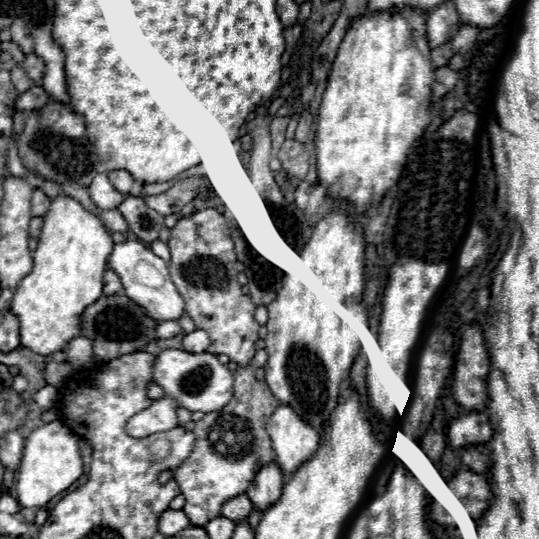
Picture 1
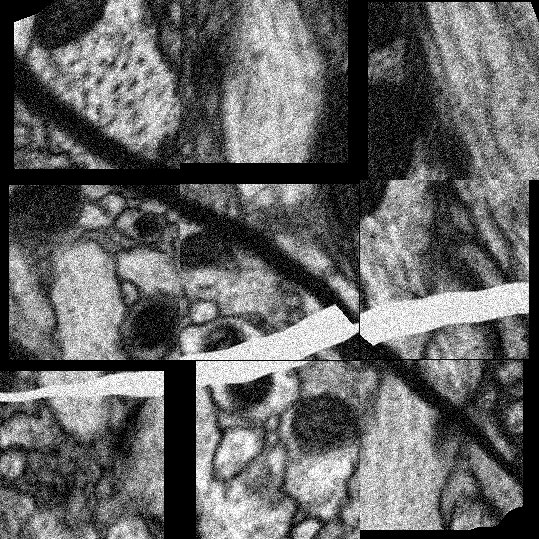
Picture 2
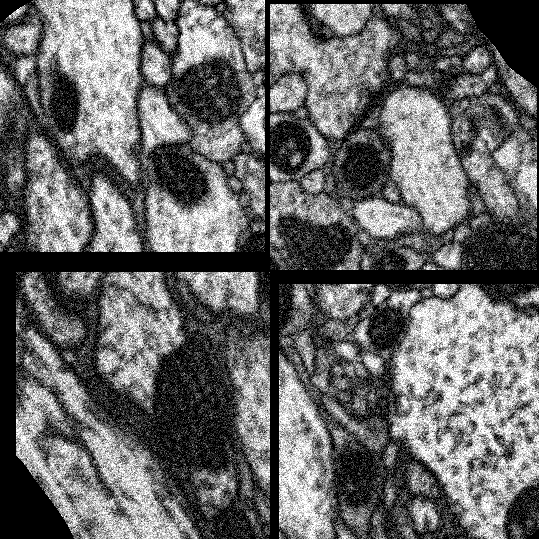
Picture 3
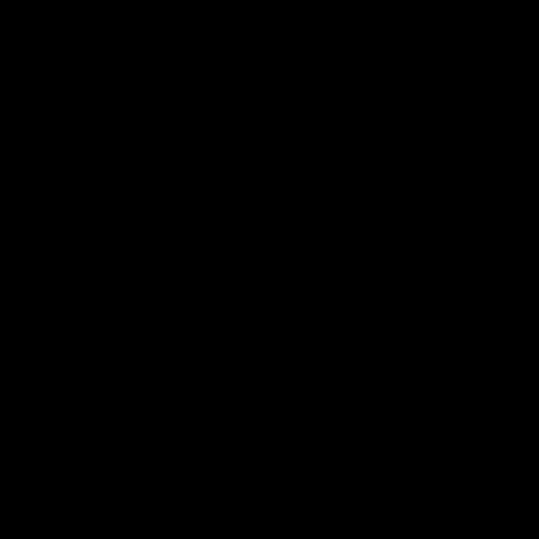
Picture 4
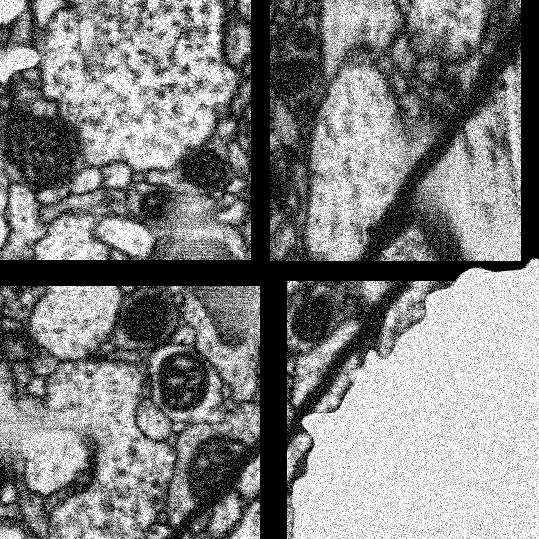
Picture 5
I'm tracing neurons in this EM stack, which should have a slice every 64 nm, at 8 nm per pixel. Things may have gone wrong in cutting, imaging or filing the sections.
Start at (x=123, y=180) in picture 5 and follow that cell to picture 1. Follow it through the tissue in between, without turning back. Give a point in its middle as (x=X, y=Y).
(x=125, y=183)

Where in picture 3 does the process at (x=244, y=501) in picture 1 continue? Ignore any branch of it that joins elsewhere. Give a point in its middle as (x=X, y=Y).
(x=164, y=31)

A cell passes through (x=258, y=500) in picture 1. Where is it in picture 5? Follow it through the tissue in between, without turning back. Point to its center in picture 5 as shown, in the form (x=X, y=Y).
(x=227, y=511)

